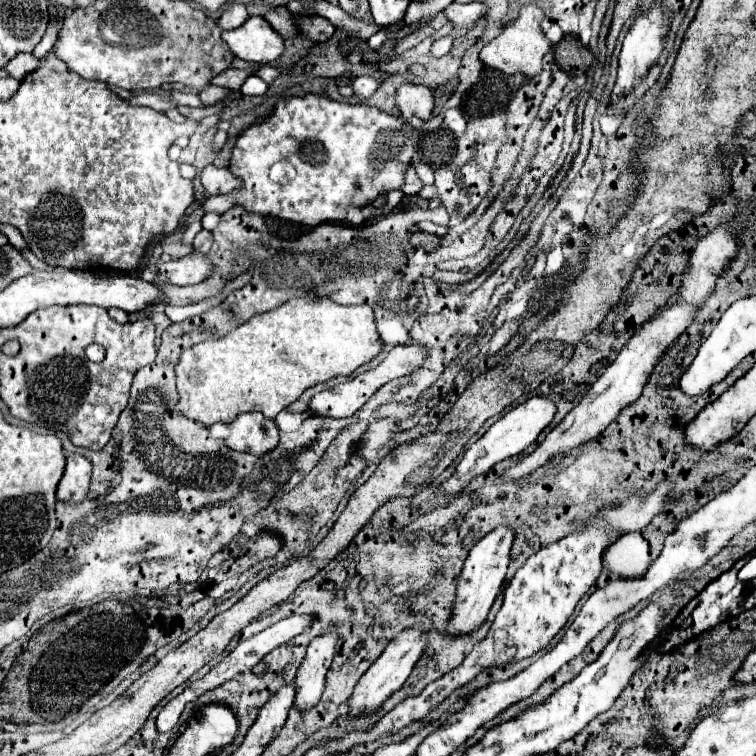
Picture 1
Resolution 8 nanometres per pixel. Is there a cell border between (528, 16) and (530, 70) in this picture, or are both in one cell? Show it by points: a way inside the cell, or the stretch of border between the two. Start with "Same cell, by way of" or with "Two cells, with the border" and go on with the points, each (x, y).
Same cell, by way of (529, 43)

